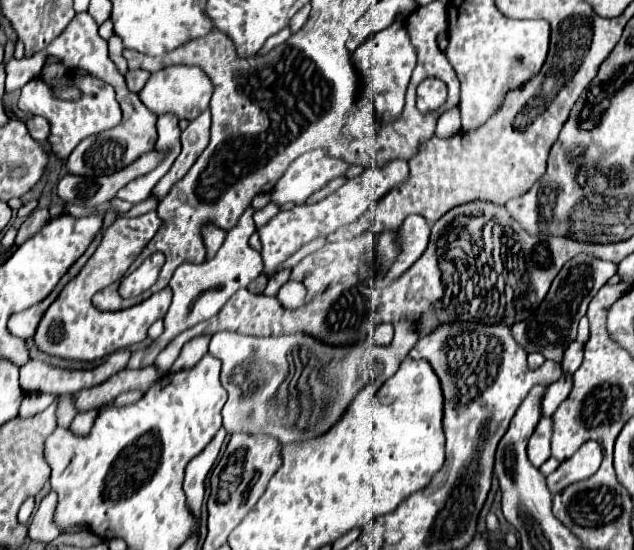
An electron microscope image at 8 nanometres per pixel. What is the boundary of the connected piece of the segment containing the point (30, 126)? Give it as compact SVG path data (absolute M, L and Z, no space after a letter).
M28 117L24 123L26 123L28 133L36 141L46 141L48 139L48 135L50 135L50 123L44 117Z

